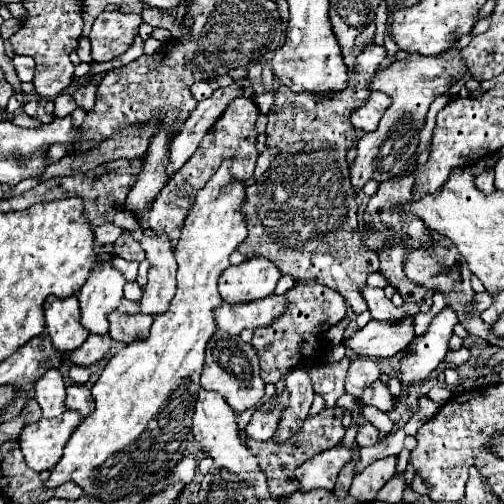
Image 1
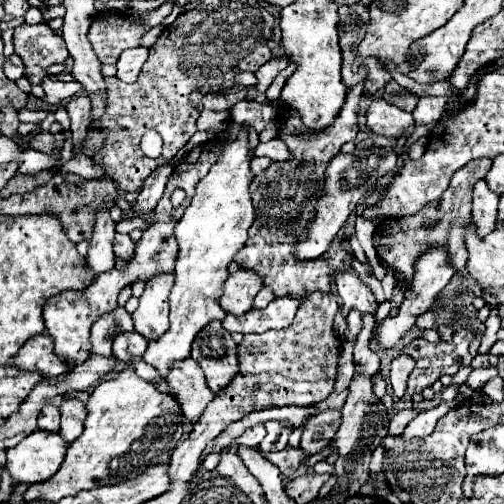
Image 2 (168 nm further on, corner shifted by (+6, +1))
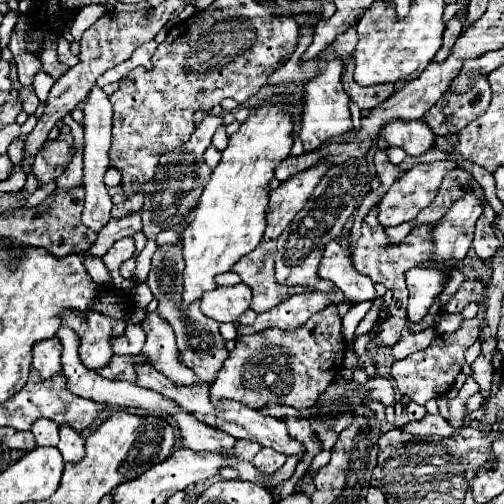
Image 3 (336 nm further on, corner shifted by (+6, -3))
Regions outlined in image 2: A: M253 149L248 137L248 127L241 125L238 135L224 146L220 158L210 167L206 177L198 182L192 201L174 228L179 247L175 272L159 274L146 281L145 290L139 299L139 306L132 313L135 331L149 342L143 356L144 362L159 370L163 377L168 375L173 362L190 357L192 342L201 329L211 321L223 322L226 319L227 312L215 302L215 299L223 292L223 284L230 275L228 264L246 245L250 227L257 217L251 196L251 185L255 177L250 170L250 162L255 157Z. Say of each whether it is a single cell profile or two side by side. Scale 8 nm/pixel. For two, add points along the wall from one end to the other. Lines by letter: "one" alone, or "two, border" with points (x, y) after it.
A: two, border (174, 273), (175, 279), (168, 295), (169, 326), (156, 340), (149, 343)

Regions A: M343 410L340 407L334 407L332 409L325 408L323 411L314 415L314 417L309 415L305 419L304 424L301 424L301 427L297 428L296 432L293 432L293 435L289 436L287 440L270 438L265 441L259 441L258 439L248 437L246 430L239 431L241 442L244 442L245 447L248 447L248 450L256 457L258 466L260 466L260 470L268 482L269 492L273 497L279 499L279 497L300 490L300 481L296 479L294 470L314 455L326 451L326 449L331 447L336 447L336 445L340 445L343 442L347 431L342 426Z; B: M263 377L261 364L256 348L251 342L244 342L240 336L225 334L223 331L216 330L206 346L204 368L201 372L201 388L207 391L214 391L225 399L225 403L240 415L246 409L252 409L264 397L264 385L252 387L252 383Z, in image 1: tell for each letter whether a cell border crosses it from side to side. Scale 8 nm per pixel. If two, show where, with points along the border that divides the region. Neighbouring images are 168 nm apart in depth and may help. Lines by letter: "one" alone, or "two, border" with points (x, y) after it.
A: one
B: one

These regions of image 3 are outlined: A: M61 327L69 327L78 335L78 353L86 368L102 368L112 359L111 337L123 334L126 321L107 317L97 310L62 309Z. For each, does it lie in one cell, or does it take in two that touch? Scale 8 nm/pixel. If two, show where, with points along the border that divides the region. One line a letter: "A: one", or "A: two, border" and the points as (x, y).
A: one

